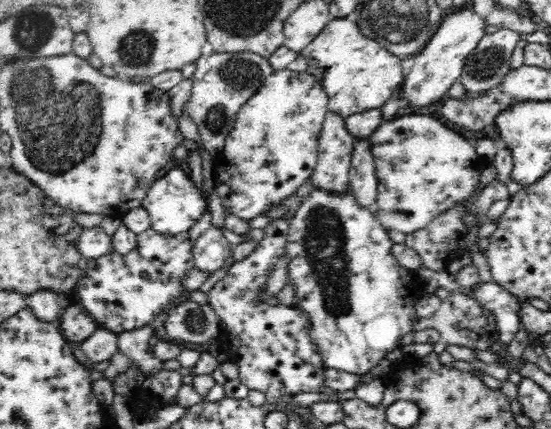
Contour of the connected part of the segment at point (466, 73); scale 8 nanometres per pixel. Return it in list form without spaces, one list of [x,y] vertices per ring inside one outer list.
[[[498,29],[480,38],[476,48],[463,60],[459,80],[467,92],[490,90],[500,84],[500,80],[510,72],[510,59],[517,45],[522,45],[522,32]]]

